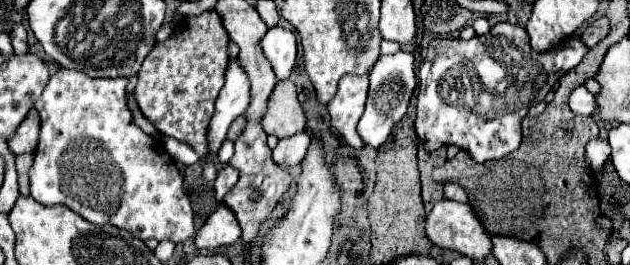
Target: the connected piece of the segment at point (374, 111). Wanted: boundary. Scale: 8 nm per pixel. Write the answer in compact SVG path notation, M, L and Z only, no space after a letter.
M399 51L395 55L387 55L387 57L381 57L371 73L369 73L369 81L371 81L371 87L369 87L369 97L367 97L367 105L365 105L365 113L363 117L359 119L359 125L357 125L357 133L361 135L363 143L369 145L369 147L381 147L387 137L391 135L393 127L403 119L403 115L407 113L407 107L409 107L409 99L413 95L413 89L417 85L415 81L415 69L413 69L413 55L407 53L407 51Z

